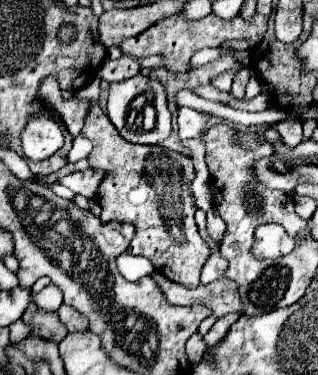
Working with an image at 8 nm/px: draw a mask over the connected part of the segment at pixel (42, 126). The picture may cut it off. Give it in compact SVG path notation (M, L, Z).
M45 109L29 115L21 133L21 147L25 157L31 161L43 161L63 147L63 131L51 111Z

